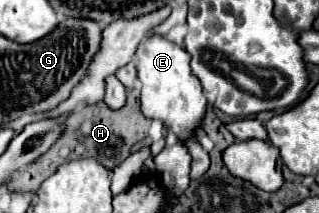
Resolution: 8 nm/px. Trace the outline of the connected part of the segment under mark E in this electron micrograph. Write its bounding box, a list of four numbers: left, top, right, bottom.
[136,35,206,139]

